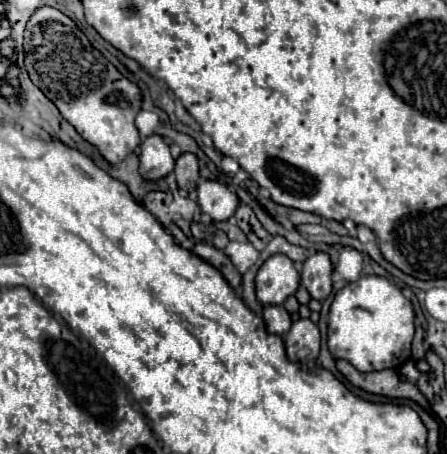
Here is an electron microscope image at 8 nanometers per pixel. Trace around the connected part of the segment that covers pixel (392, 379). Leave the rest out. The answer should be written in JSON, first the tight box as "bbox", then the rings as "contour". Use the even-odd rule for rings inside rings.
{"bbox":[337,360,429,410],"contour":[[[337,360],[337,370],[357,388],[373,392],[373,394],[381,394],[381,396],[389,396],[389,398],[407,398],[417,402],[423,410],[429,410],[429,404],[425,400],[425,396],[417,390],[417,386],[413,382],[401,380],[397,370],[379,370],[379,372],[359,372],[355,370],[349,362],[345,360]]]}

